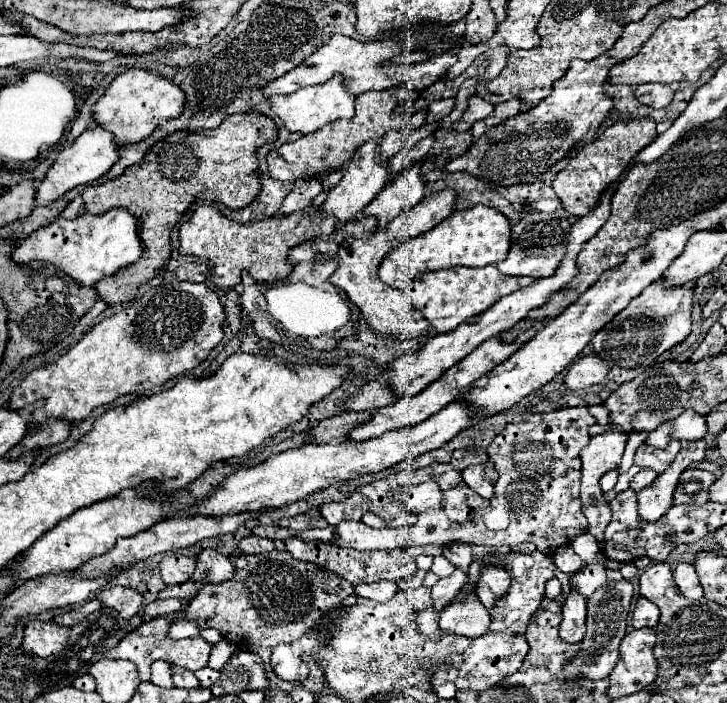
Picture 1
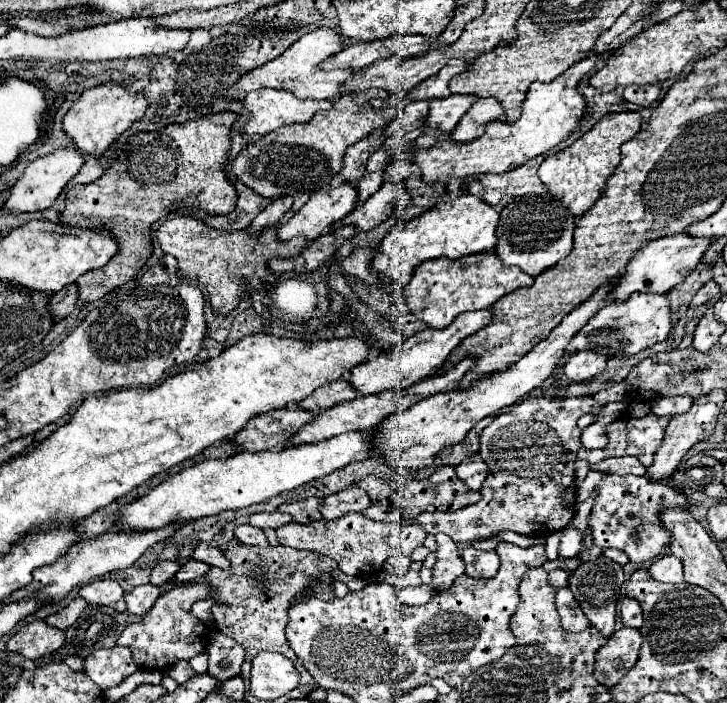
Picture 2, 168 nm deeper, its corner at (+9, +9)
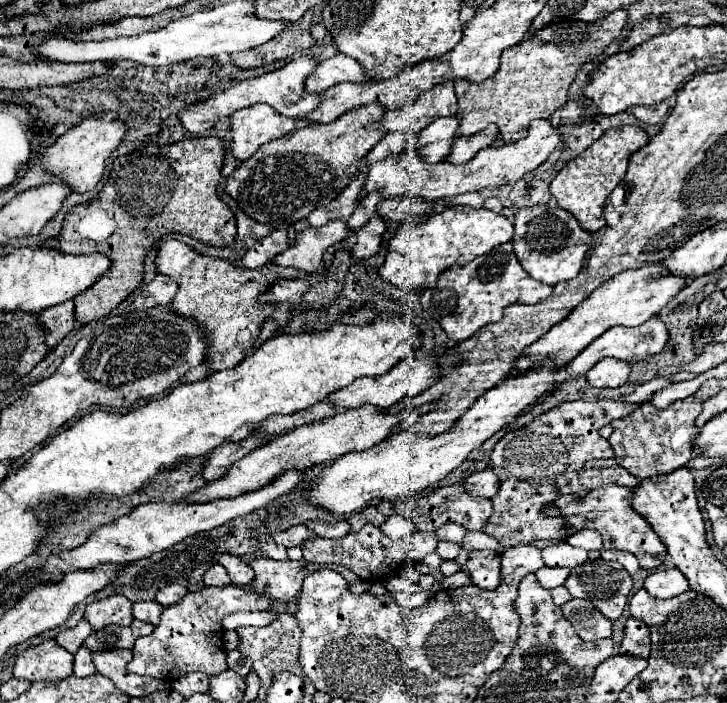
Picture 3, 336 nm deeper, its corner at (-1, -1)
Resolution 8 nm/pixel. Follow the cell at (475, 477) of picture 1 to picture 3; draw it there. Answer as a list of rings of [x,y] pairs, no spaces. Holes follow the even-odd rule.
[[[484,469],[478,473],[472,473],[466,481],[464,487],[468,491],[468,495],[472,497],[494,497],[498,487],[500,487],[500,479],[496,477],[496,473],[492,469]]]

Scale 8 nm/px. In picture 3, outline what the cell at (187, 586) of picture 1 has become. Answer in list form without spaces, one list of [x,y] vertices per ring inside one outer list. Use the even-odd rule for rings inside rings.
[[[212,565],[206,573],[204,573],[204,585],[216,585],[216,587],[226,587],[230,585],[230,577],[226,573],[226,569],[222,565]]]

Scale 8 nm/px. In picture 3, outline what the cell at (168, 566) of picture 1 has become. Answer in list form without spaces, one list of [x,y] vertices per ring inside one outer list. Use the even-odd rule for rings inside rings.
[[[172,583],[172,585],[162,587],[162,589],[156,593],[156,601],[158,601],[160,605],[168,607],[168,605],[178,603],[184,595],[186,595],[186,587],[182,587],[182,585],[178,585],[178,583]]]

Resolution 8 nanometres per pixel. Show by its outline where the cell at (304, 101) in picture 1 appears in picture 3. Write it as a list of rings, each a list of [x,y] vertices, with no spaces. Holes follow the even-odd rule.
[[[258,103],[230,115],[232,119],[232,155],[240,161],[252,157],[260,145],[280,139],[292,129],[308,127],[310,119],[288,117],[278,113],[276,109]]]

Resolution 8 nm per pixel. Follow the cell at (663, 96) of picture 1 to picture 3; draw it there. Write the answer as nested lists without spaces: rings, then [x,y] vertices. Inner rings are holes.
[[[662,101],[658,105],[652,105],[652,107],[632,107],[630,109],[632,115],[636,115],[640,121],[648,123],[648,125],[656,125],[656,123],[662,123],[664,115],[668,113],[668,105]]]

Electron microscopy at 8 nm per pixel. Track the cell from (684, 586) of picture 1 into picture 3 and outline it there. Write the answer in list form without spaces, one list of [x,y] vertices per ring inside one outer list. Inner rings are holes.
[[[668,569],[668,571],[658,571],[646,577],[644,589],[650,591],[652,597],[658,599],[670,599],[674,595],[680,595],[688,591],[688,579],[678,571],[678,569]]]

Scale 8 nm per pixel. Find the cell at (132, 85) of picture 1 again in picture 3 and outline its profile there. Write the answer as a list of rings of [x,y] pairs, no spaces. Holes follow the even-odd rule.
[[[90,115],[90,117],[82,119],[76,127],[72,127],[68,133],[60,135],[56,139],[56,145],[52,145],[44,151],[44,159],[42,159],[44,169],[48,173],[52,173],[54,177],[60,177],[62,181],[66,181],[78,193],[90,191],[102,179],[106,159],[122,143],[126,133],[128,133],[128,123],[126,121],[122,121],[118,117],[112,117],[112,115],[110,117]]]

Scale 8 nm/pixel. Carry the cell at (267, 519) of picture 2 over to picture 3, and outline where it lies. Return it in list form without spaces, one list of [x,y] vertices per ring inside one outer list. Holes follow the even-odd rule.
[[[298,525],[298,527],[292,527],[292,535],[286,535],[286,537],[282,537],[282,533],[276,537],[276,543],[280,543],[280,545],[284,545],[284,547],[292,547],[292,545],[298,545],[300,541],[304,541],[304,539],[308,539],[308,537],[314,537],[314,533],[310,531],[310,529],[306,529],[304,525]]]

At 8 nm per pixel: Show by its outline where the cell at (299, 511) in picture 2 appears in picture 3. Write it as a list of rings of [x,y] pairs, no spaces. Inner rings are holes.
[[[346,519],[342,521],[334,521],[334,523],[320,523],[320,521],[308,521],[306,523],[308,529],[312,529],[318,537],[342,537],[350,531],[350,525]]]

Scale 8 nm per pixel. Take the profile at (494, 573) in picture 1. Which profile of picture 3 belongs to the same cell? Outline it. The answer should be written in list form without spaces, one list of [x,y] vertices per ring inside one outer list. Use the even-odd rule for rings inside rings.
[[[472,551],[466,561],[466,571],[470,573],[476,587],[492,591],[500,585],[500,555],[494,551]]]

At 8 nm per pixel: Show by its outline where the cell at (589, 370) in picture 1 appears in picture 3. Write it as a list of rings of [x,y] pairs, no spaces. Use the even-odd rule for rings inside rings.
[[[602,359],[586,373],[586,381],[592,387],[620,387],[628,381],[630,363],[620,363],[618,359]]]

